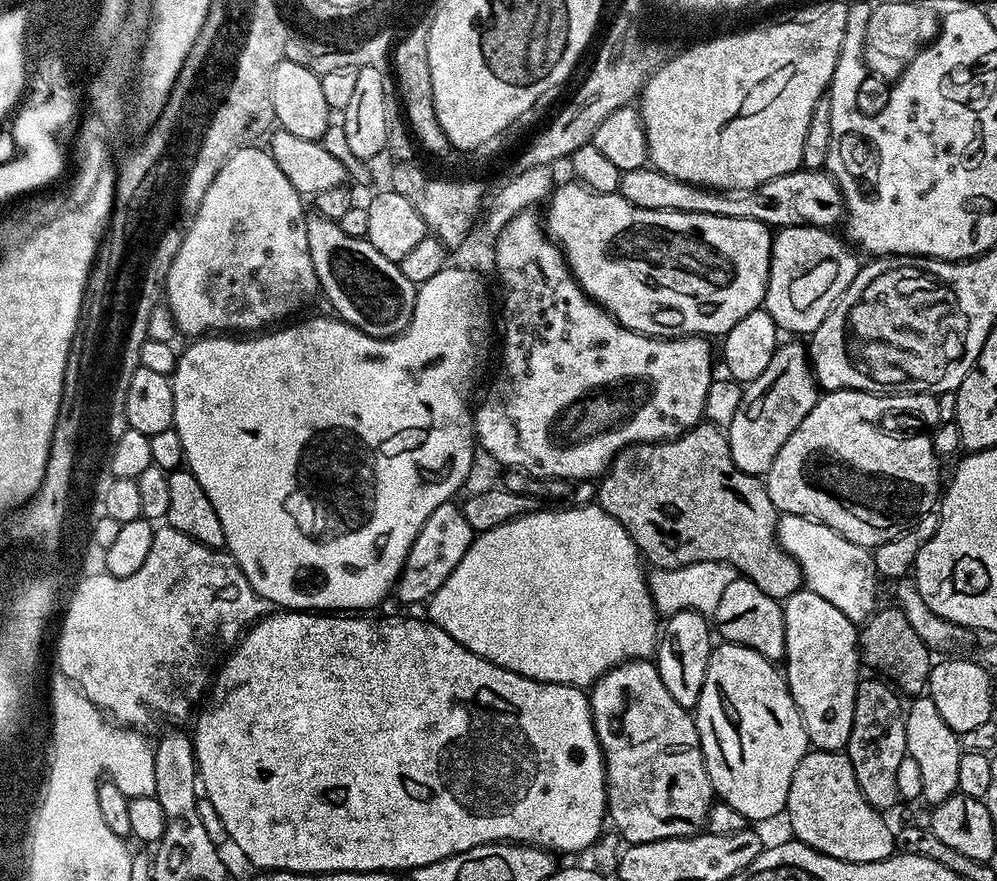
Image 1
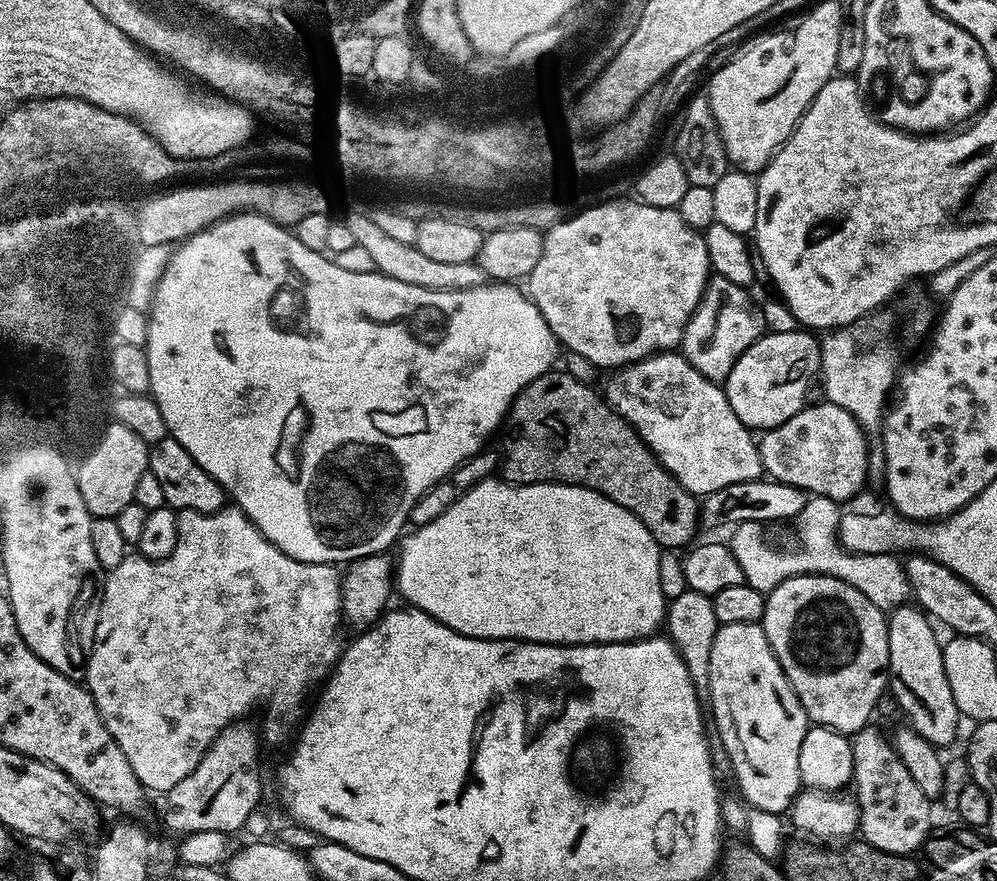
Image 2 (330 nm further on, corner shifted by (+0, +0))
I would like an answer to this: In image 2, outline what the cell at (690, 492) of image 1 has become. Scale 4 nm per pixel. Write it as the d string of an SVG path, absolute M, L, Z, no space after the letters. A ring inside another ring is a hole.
M553 370L547 372L546 374L542 374L538 378L534 378L534 382L530 382L530 386L526 386L523 390L518 394L518 398L512 403L512 407L508 409L508 415L504 418L504 423L502 425L502 433L504 432L504 437L500 440L500 448L499 451L502 453L502 459L499 466L499 471L502 473L503 479L510 484L583 484L585 488L589 488L590 490L594 490L598 494L602 494L606 498L610 498L610 502L618 502L618 506L622 506L626 510L630 510L630 514L634 514L637 518L642 522L642 526L646 526L646 530L650 530L650 534L652 537L656 539L657 544L660 545L661 549L668 550L668 548L680 548L683 544L691 545L693 541L697 539L696 536L696 524L698 528L698 521L700 520L700 510L698 507L697 497L693 496L691 492L688 492L685 488L683 488L679 482L675 478L670 475L664 467L658 462L658 458L652 451L648 449L647 446L642 442L642 438L637 434L635 430L630 426L630 422L626 422L622 417L619 416L617 412L612 411L612 407L608 405L608 401L604 399L603 395L599 391L596 392L591 388L588 384L583 384L582 381L579 380L576 376L571 376L568 372L559 372L559 370Z

